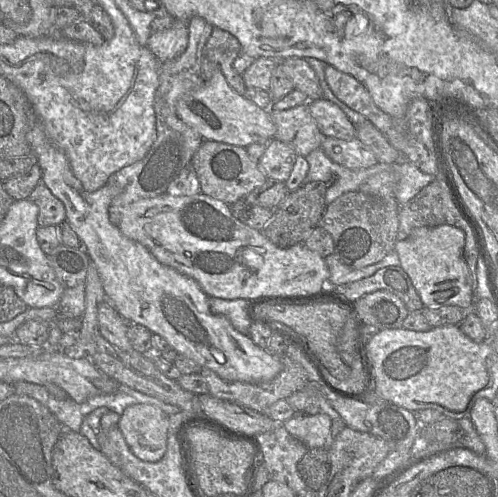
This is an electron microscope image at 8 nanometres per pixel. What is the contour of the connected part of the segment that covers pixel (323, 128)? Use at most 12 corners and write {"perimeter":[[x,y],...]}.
{"perimeter":[[322,97],[308,106],[325,137],[347,141],[356,126],[333,102]]}

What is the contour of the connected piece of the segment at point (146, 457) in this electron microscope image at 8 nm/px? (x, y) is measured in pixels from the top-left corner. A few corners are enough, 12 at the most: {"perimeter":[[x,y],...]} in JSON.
{"perimeter":[[128,406],[118,427],[132,453],[160,461],[169,415]]}

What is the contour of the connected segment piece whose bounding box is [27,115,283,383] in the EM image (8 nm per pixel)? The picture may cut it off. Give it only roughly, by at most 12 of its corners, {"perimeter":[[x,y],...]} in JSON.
{"perimeter":[[37,115],[27,135],[106,298],[128,323],[226,381],[270,381],[280,355],[213,313],[197,281],[111,223]]}

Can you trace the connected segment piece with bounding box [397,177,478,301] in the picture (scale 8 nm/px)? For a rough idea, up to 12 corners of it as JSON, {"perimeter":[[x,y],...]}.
{"perimeter":[[440,177],[398,211],[397,241],[418,227],[465,234],[463,257],[476,300],[478,252],[471,228]]}

